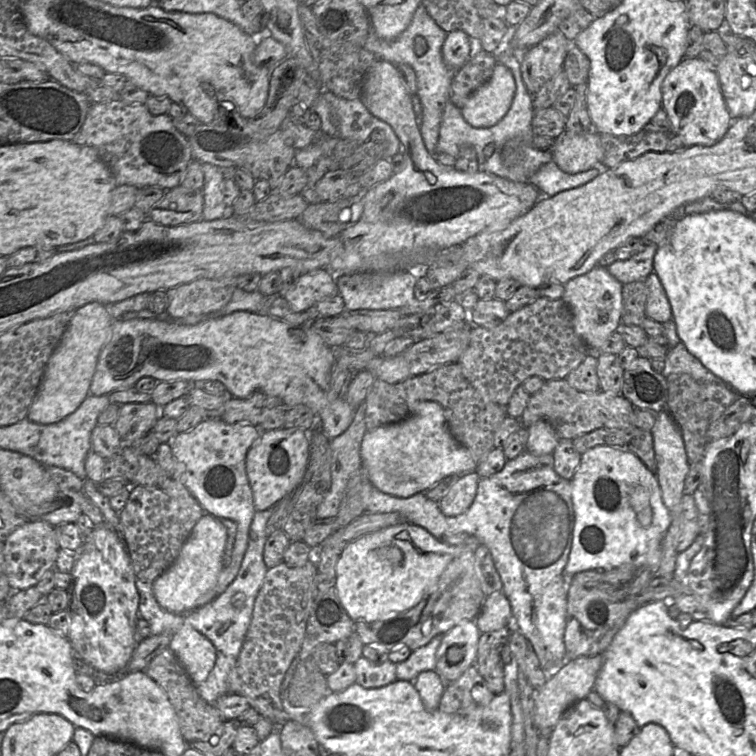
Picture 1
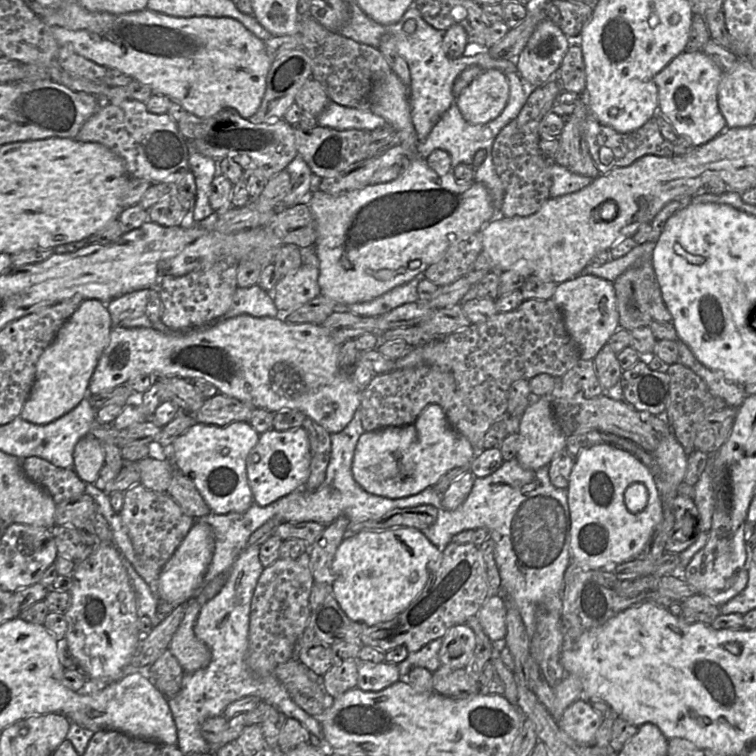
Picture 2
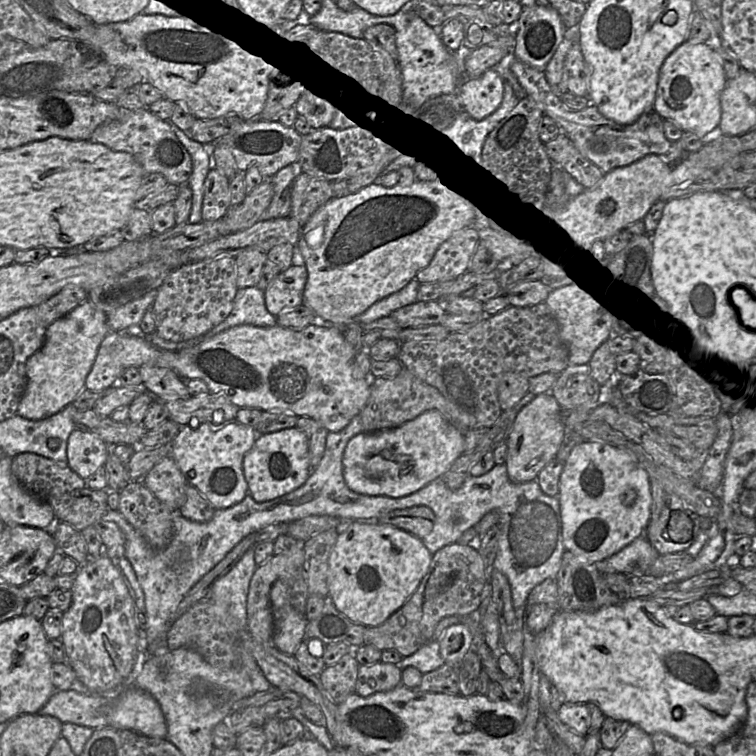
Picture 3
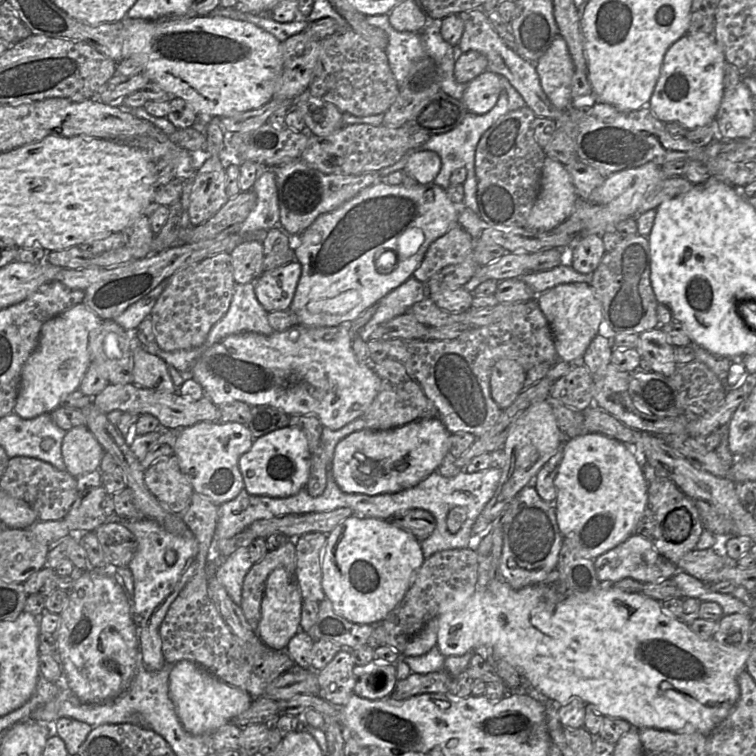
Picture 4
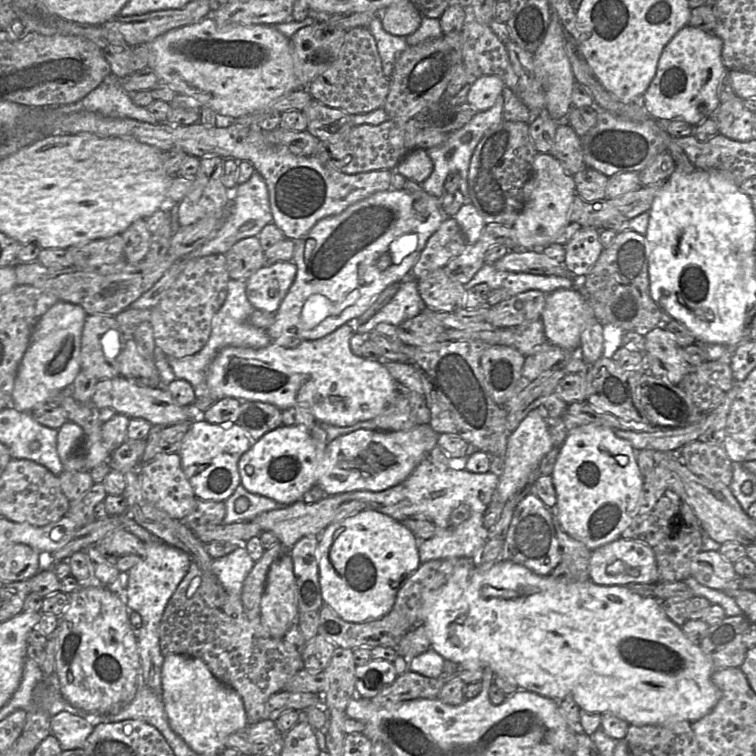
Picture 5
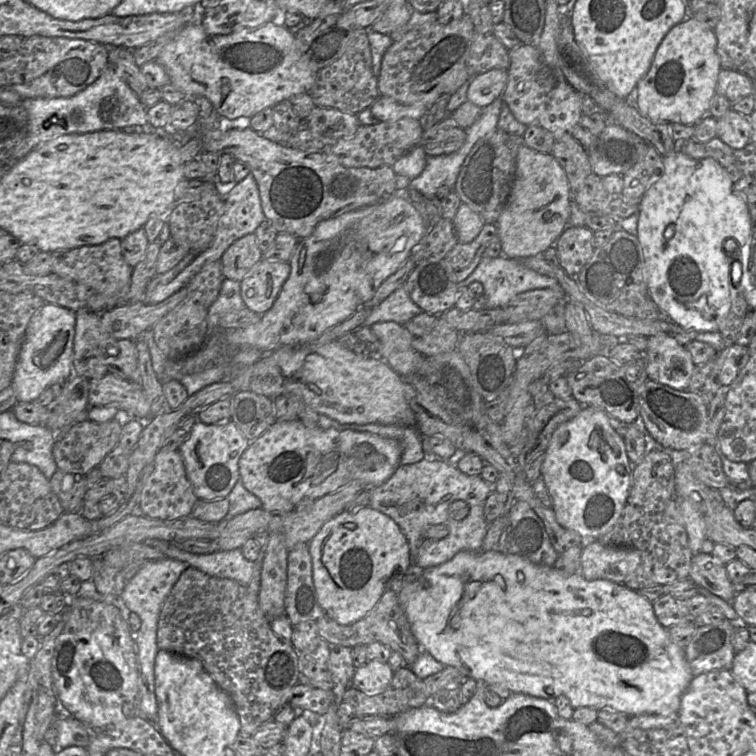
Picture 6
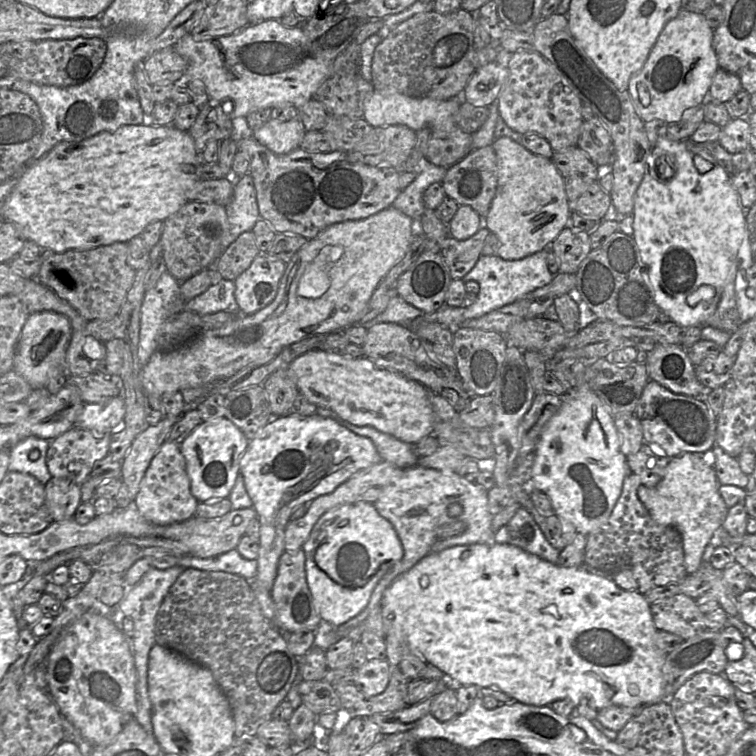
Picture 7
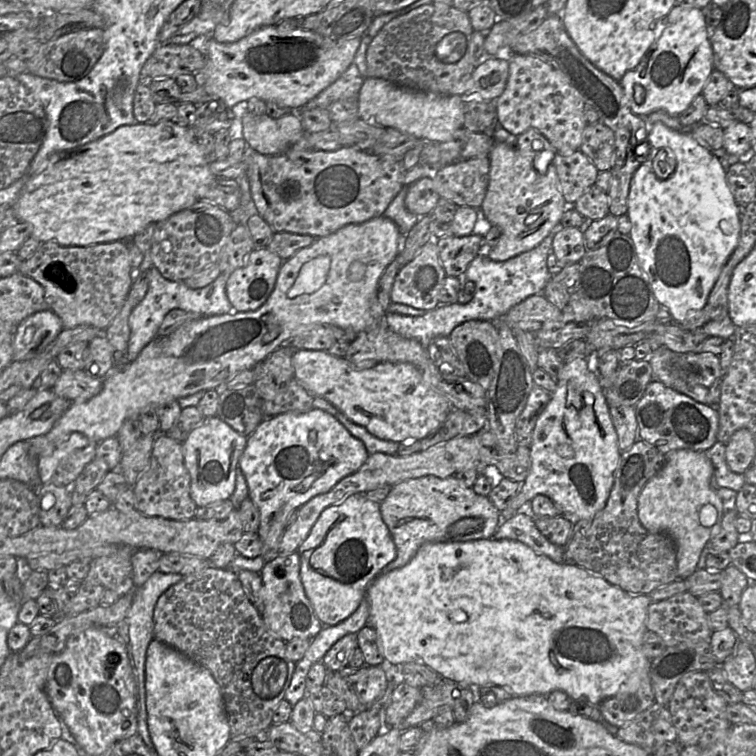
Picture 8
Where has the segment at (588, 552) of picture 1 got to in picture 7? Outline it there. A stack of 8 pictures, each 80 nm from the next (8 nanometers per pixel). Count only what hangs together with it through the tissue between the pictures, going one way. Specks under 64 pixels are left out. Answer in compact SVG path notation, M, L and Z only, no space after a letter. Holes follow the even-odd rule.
M576 361L570 367L576 377L576 385L561 396L560 409L549 419L541 432L534 452L531 482L533 490L540 490L550 498L556 515L573 524L578 533L587 536L609 520L622 492L626 456L620 449L620 436L613 415L587 384L584 378L585 368L582 361Z

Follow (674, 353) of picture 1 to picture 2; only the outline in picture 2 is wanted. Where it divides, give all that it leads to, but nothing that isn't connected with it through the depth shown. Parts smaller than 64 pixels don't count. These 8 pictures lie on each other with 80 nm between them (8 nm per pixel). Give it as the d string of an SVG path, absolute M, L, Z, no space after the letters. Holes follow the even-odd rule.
M677 340L677 345L677 363L696 373L706 383L713 396L721 397L727 406L738 409L747 397L744 385L728 379L721 371L703 365L683 341Z

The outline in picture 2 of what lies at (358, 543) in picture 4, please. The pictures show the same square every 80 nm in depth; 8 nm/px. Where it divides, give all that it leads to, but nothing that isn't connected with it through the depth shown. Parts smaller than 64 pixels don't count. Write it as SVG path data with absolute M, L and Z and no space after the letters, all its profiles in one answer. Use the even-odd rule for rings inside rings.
M399 527L348 534L340 543L333 559L334 581L331 584L331 593L351 620L374 626L403 612L423 590L440 561L441 550L433 545L422 531L415 528Z

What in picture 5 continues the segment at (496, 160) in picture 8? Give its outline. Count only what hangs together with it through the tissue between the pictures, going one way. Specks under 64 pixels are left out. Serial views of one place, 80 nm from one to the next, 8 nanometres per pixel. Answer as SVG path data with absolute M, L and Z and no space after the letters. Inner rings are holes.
M538 153L532 162L531 175L523 187L524 207L512 225L520 250L539 251L554 242L567 222L576 194L573 176L550 153Z

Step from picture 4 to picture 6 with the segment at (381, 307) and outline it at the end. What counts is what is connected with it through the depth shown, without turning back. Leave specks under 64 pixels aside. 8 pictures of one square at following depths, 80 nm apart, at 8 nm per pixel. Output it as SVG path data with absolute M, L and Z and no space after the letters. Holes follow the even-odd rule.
M402 285L373 308L363 326L371 327L379 322L396 322L405 325L422 312L421 308L411 300L404 285Z

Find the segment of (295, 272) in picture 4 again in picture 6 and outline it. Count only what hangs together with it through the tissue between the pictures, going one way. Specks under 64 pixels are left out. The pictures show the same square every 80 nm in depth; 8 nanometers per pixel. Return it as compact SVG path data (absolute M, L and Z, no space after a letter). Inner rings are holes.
M262 258L240 281L241 297L247 309L263 315L275 303L290 274L288 262Z

